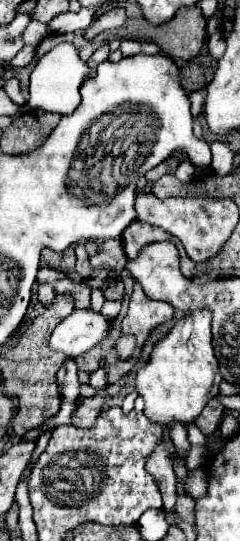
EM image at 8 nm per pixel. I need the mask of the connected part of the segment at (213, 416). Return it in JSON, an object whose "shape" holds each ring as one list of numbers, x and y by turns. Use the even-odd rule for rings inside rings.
{"shape":[[206,407,206,409,202,409,202,413,196,417,196,427,204,433,204,435,210,435,210,433,214,433,216,431,216,427,218,427,218,423,220,423,220,419,222,419,222,413,224,413,224,409,222,407]]}

